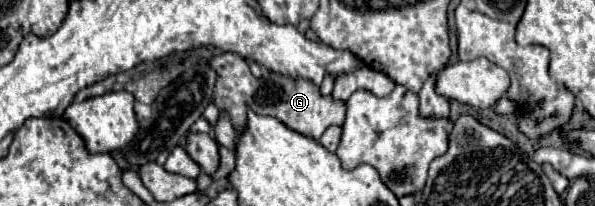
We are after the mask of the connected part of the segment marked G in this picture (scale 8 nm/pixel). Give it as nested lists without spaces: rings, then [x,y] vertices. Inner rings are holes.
[[[234,52],[218,54],[212,58],[210,64],[218,74],[212,100],[220,110],[226,110],[232,116],[234,128],[240,128],[240,124],[244,124],[244,116],[248,108],[252,108],[256,114],[276,116],[278,120],[288,124],[288,128],[304,136],[312,136],[314,140],[318,140],[328,126],[344,124],[346,104],[342,100],[334,100],[332,96],[322,96],[320,88],[310,80],[282,76],[276,72],[268,72],[262,78],[254,78],[246,60]]]

